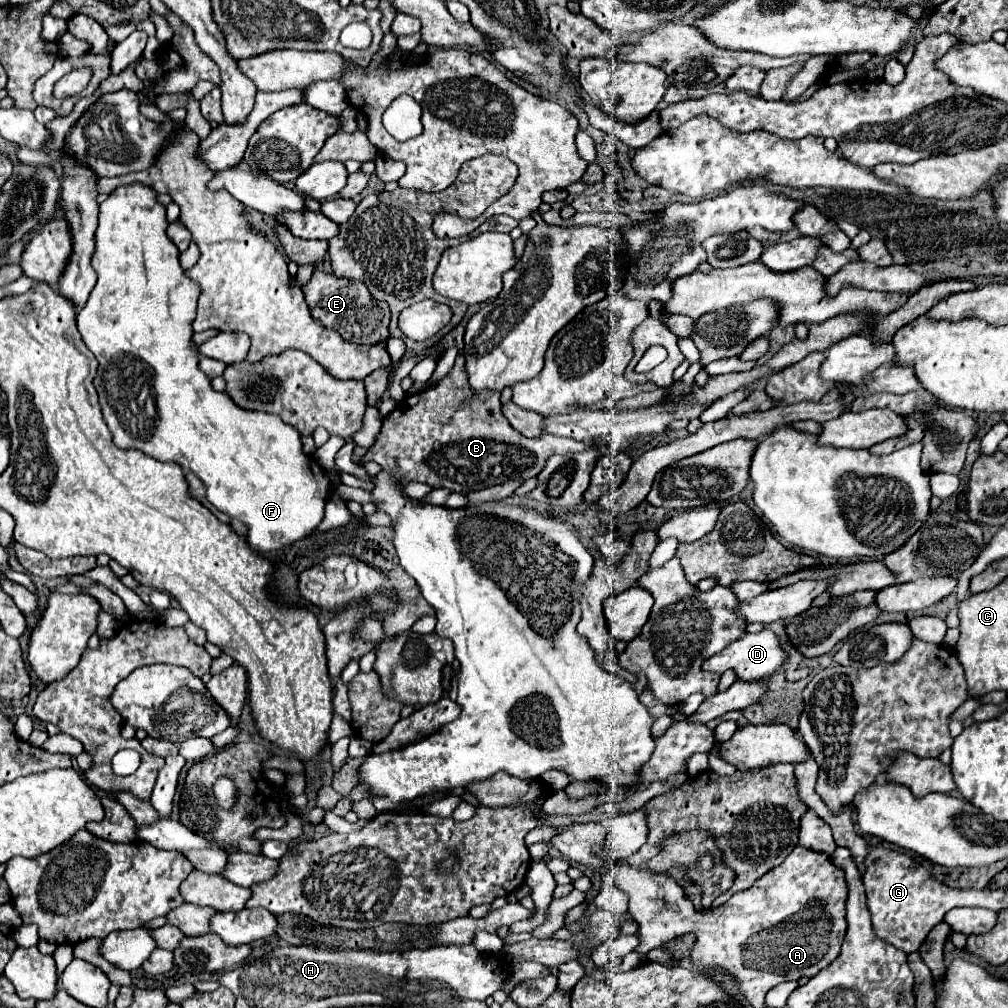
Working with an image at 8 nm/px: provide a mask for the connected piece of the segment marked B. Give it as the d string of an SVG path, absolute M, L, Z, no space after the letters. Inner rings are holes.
M458 356L452 372L444 380L396 404L384 418L376 442L360 460L402 472L402 476L410 476L410 480L424 482L432 488L472 492L506 480L534 478L552 454L582 452L588 446L552 434L534 440L516 432L502 414L498 392L468 392L464 360Z

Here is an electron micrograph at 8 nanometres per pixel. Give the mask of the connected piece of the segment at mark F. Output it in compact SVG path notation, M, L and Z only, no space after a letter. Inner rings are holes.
M132 182L132 184L126 184L126 186L118 186L118 188L116 188L116 190L112 190L112 192L110 192L110 196L108 196L108 198L106 198L106 200L104 200L104 202L102 202L102 204L100 204L100 220L98 220L98 228L96 228L96 252L94 252L94 256L92 256L92 266L94 266L94 270L96 270L96 274L98 274L98 282L96 282L96 286L94 286L94 290L92 290L92 294L90 294L90 298L88 298L88 304L86 304L86 306L84 306L84 310L82 310L82 312L80 312L80 314L78 314L78 332L80 332L80 334L82 334L82 340L84 340L84 342L86 342L86 346L88 346L88 348L90 348L90 352L92 352L92 354L94 354L94 356L96 356L96 358L98 358L98 362L100 362L100 364L102 364L102 368L106 368L106 370L104 370L104 374L102 374L102 372L98 372L98 376L96 376L96 378L94 378L94 386L96 386L96 390L98 390L98 396L100 396L100 406L102 406L102 414L104 414L104 420L106 420L106 424L108 424L108 428L110 428L110 432L112 432L112 440L114 440L114 444L116 444L116 446L118 446L118 448L136 448L136 450L140 450L140 452L144 452L144 454L146 454L146 456L150 456L150 458L156 458L156 460L160 460L160 462L174 462L174 464L178 464L178 466L182 466L182 468L184 468L184 470L188 470L188 472L192 472L192 474L196 474L196 476L198 476L198 478L200 478L200 480L202 480L202 482L204 482L204 486L206 486L206 488L208 488L208 490L206 490L206 500L208 500L208 502L210 502L210 504L212 504L212 506L214 506L214 508L218 508L218 510L220 510L220 512L224 512L224 514L226 514L226 516L230 516L230 518L236 518L236 520L240 520L240 522L242 522L242 524L246 524L246 528L248 528L248 534L246 534L246 544L248 544L248 546L250 546L250 548L252 548L252 550L260 550L260 552L274 552L274 550L280 550L280 548L284 548L284 546L290 546L290 544L294 544L294 542L298 542L298 540L302 540L302 538L306 538L306 536L310 536L310 534L312 534L312 532L314 532L314 530L316 530L316 528L318 528L318 526L320 526L320 522L322 522L322 518L324 518L324 504L326 504L326 498L328 498L328 494L330 494L330 478L328 478L328 472L326 472L326 470L324 470L324 468L320 468L320 464L318 464L318 470L312 470L312 458L310 458L310 456L308 456L308 454L306 454L306 452L304 452L304 448L302 448L302 440L300 440L300 434L298 434L298 430L294 430L294 428L292 428L292 426L290 426L290 424L284 424L284 422L282 422L282 418L280 418L280 416L276 416L276 414L268 414L268 412L250 412L250 410L242 410L242 408L238 408L238 406L236 406L236 404L234 404L234 402L232 402L232 400L230 400L230 396L226 396L226 394L224 394L224 392L216 392L216 390L212 390L212 386L210 386L210 378L208 378L208 376L206 376L206 374L204 374L204 372L202 372L202 370L200 370L200 368L198 368L198 350L196 350L196 348L194 348L194 346L192 346L192 342L190 342L190 338L192 338L192 328L190 328L190 324L192 324L192 320L194 320L194 316L196 316L196 300L198 300L198 284L194 284L194 282L192 282L192 280L190 280L190 278L186 278L186 276L184 276L184 270L182 270L182 266L180 266L180 262L178 262L178 248L176 248L176 246L174 246L174 242L172 242L172 240L170 240L170 238L168 238L168 236L166 236L166 228L168 228L168 220L166 220L166 208L164 208L164 204L162 204L162 202L158 202L158 192L156 192L156 190L154 190L154 188L150 188L150 186L146 186L146 184L138 184L138 182ZM110 360L114 360L114 362L112 362L112 364L150 364L150 368L152 368L152 372L154 372L154 400L158 400L158 418L156 418L156 420L150 420L150 422L132 422L132 420L120 420L120 418L118 418L118 424L116 424L116 416L114 416L114 410L112 410L112 408L110 408L110 406L112 406L112 404L108 404L108 400L106 400L106 398L108 398L108 390L104 390L104 388L106 388L106 382L108 382L108 380L110 380L110 378L112 378L112 376L114 376L114 370L112 370L112 368L110 368L110 366L106 366L106 364L110 364Z

